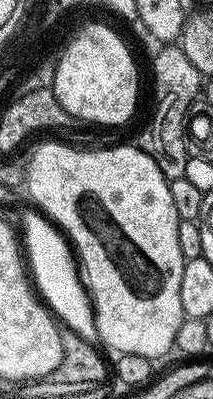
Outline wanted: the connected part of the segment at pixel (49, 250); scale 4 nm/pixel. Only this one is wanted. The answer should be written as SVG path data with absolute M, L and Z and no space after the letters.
M32 207L27 208L20 217L22 223L20 233L28 269L39 296L59 319L59 322L68 325L86 341L97 342L99 333L95 312L91 304L91 296L85 289L75 254L69 242L61 230L39 210Z

